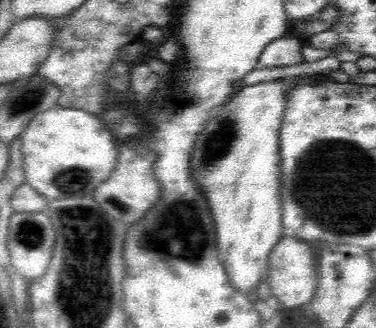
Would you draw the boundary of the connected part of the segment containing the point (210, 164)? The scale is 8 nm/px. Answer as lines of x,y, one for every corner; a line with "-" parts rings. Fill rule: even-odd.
336,71
316,77
294,77
258,83
234,93
230,103
214,107
192,149
192,173
208,195
218,237
218,257
230,277
230,287
248,295
268,277
270,251
284,237
282,225
282,157
280,129
290,91
326,81
350,83
350,75

